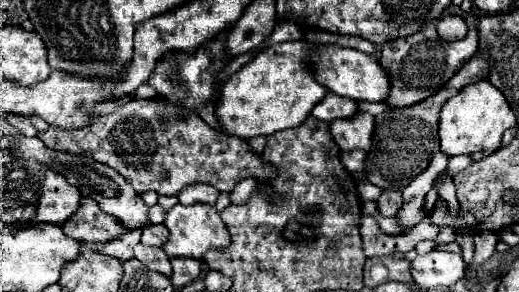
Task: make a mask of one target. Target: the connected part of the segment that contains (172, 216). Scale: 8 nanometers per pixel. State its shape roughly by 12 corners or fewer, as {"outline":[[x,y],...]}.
{"outline":[[215,207],[167,211],[167,257],[205,261],[231,245]]}

